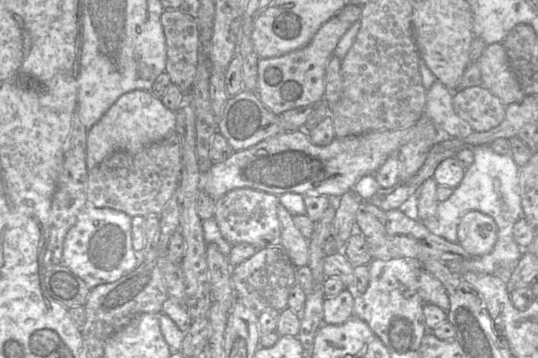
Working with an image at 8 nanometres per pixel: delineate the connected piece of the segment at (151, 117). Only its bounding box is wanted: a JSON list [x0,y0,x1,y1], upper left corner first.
[86,90,176,170]

